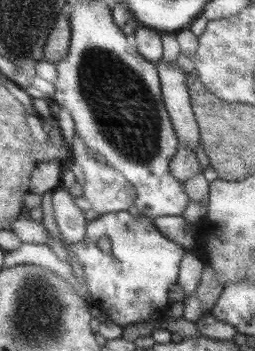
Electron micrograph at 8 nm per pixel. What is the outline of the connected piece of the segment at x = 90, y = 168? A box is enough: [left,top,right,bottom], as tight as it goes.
[73,137,139,216]

